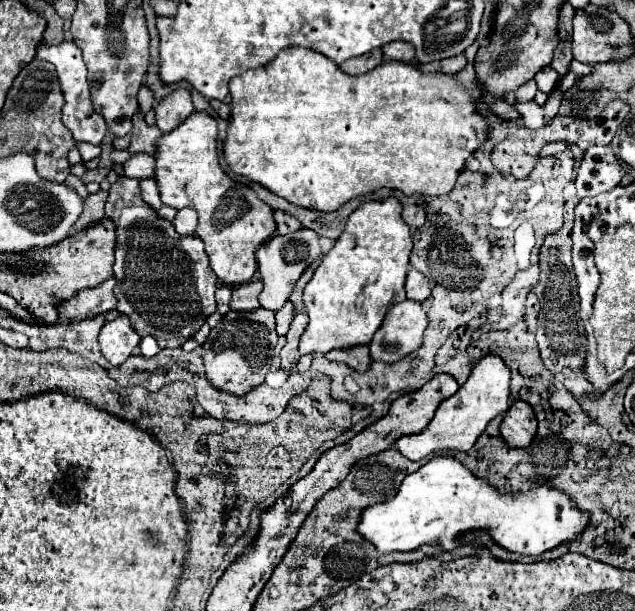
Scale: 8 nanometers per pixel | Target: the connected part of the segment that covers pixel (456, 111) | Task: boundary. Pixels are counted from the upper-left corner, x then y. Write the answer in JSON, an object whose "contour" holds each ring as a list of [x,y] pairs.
{"contour":[[[289,46],[283,48],[271,62],[259,68],[251,68],[239,76],[235,76],[229,84],[231,88],[231,118],[229,118],[229,128],[227,128],[227,138],[223,142],[223,156],[229,164],[229,168],[235,174],[241,174],[275,196],[285,198],[291,204],[309,208],[309,210],[319,210],[319,212],[333,212],[351,198],[371,194],[381,188],[391,188],[399,190],[405,196],[411,194],[447,194],[453,190],[457,176],[465,170],[465,162],[473,156],[473,152],[489,138],[489,124],[483,114],[477,112],[477,102],[475,98],[465,90],[465,86],[449,74],[423,74],[415,64],[407,62],[387,62],[377,66],[373,72],[361,74],[361,76],[345,76],[339,66],[335,66],[329,58],[321,56],[319,52],[311,48],[301,48],[301,46]]]}

